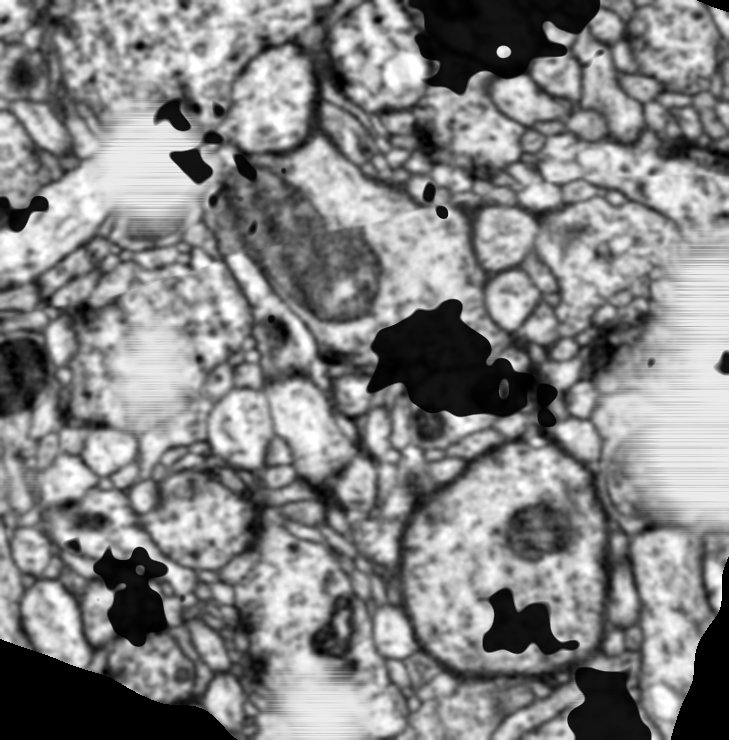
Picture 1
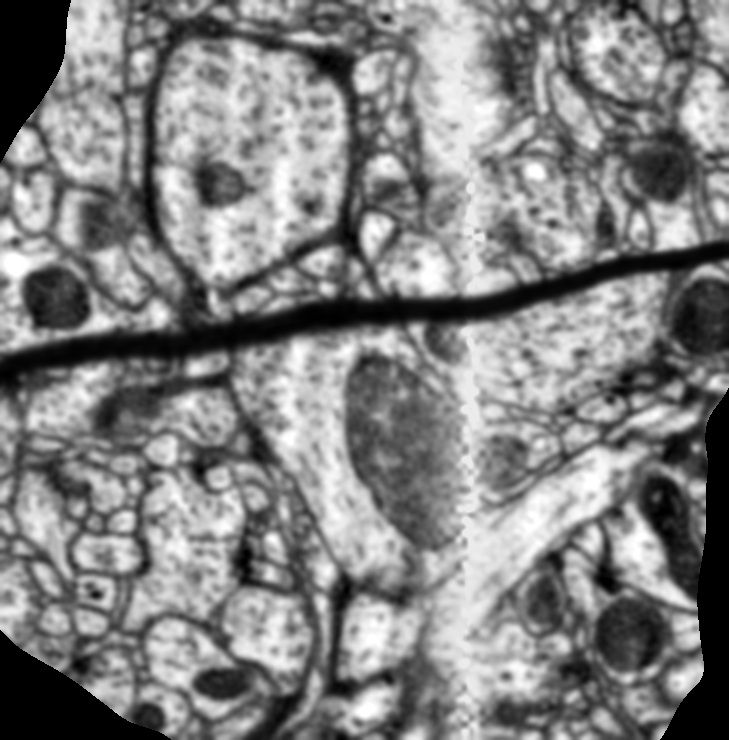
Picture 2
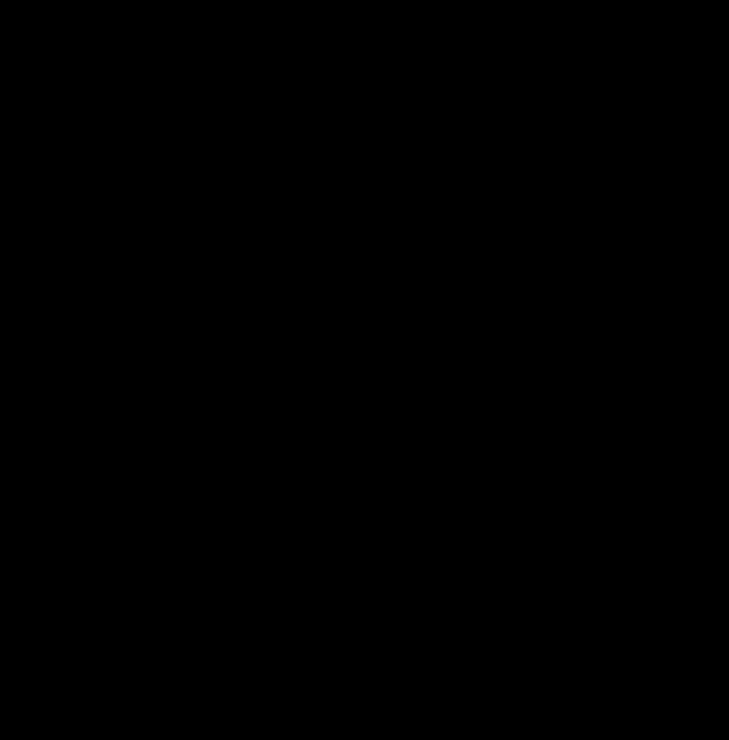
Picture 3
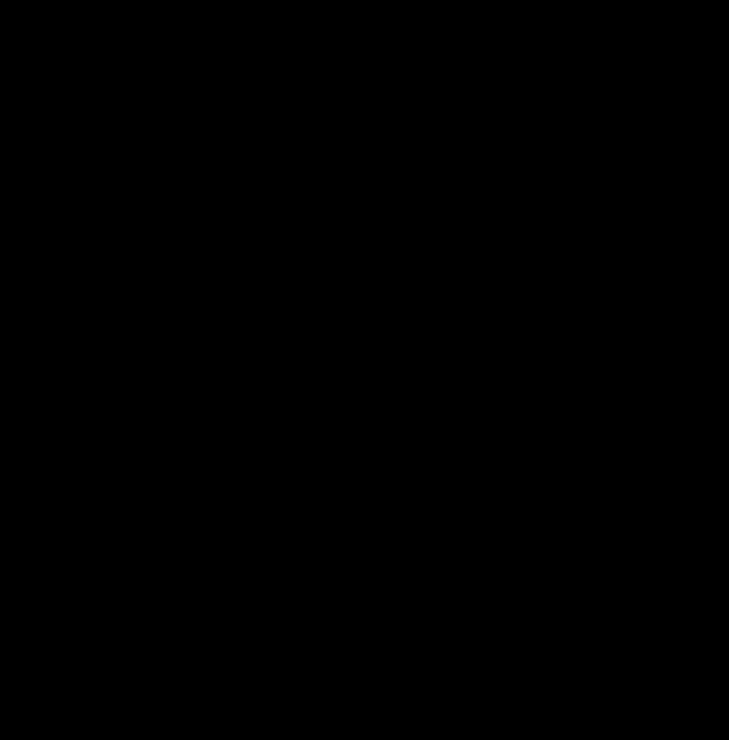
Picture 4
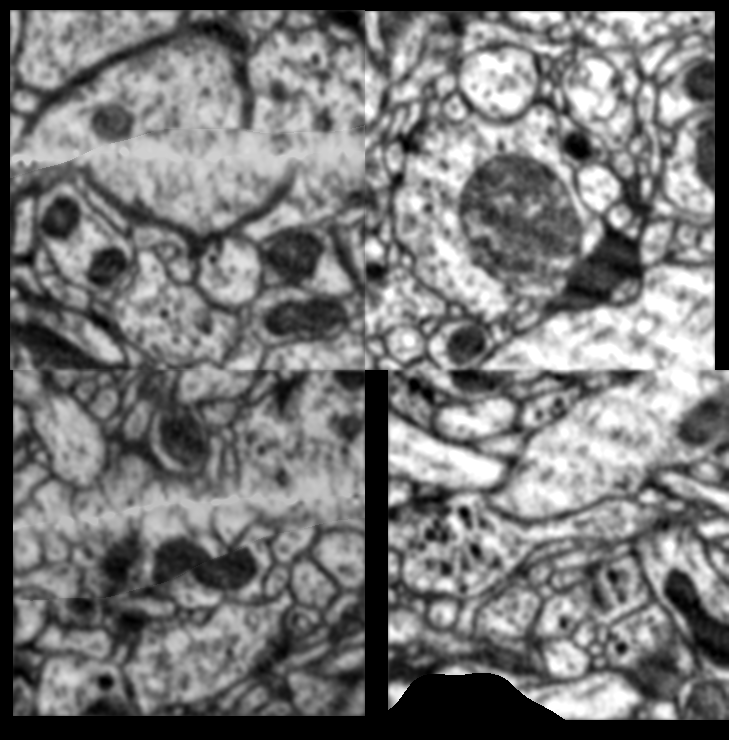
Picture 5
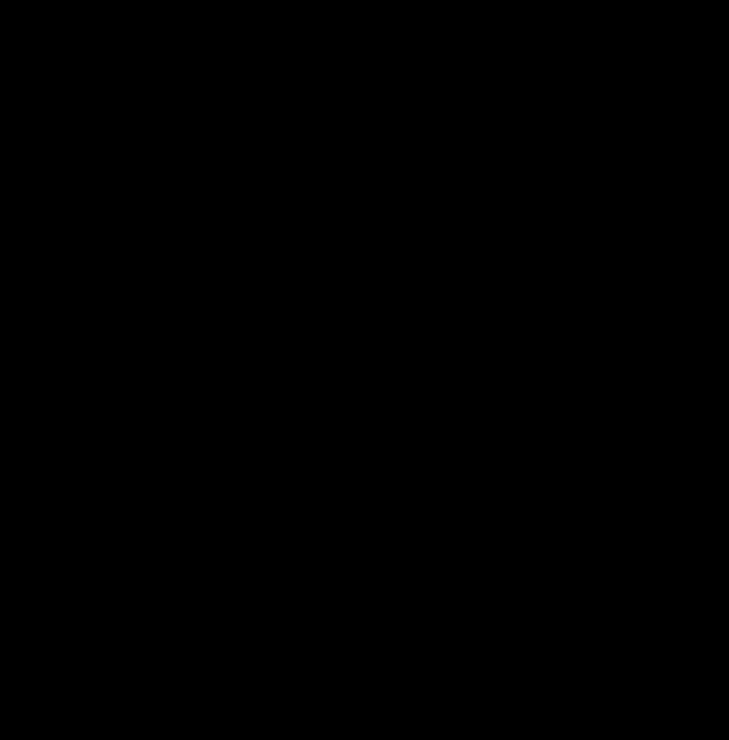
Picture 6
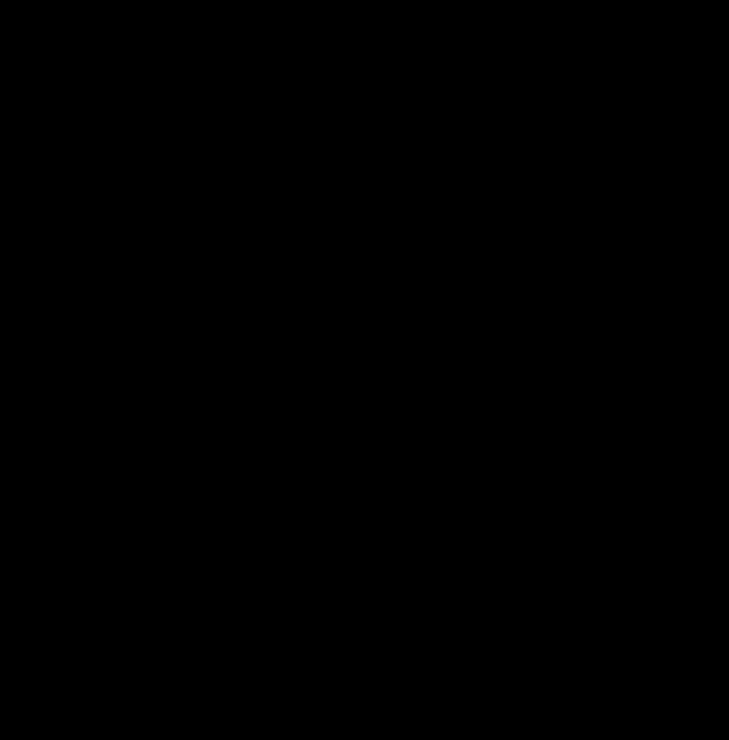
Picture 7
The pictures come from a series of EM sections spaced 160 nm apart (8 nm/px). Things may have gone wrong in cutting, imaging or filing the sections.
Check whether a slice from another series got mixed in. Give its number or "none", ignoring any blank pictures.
none

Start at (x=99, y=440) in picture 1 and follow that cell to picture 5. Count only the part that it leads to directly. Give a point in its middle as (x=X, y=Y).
(x=598, y=186)

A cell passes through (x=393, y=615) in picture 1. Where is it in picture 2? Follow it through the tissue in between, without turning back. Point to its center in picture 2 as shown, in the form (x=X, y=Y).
(x=368, y=75)

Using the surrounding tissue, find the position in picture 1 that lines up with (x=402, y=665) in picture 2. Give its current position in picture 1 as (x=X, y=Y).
(x=251, y=50)

